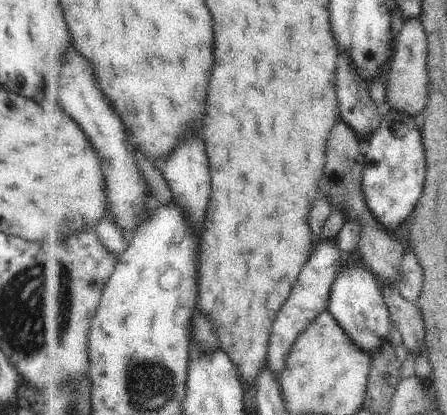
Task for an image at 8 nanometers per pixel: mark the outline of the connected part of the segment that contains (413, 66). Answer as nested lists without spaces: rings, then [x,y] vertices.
[[[414,18],[406,24],[396,42],[396,52],[393,52],[392,72],[388,80],[388,103],[385,109],[389,112],[408,112],[412,116],[424,114],[430,98],[430,72],[428,72],[429,38],[421,18]]]

